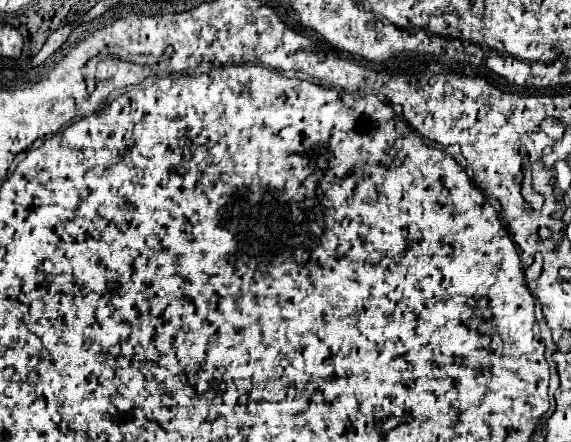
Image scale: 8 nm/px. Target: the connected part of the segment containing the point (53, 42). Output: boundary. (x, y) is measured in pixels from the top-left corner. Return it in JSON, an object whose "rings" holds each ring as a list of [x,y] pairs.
{"rings":[[[59,28],[59,30],[55,30],[55,32],[47,38],[47,42],[43,44],[43,48],[31,59],[31,67],[34,68],[39,66],[39,64],[43,64],[43,62],[67,40],[67,36],[69,36],[69,28]]]}

